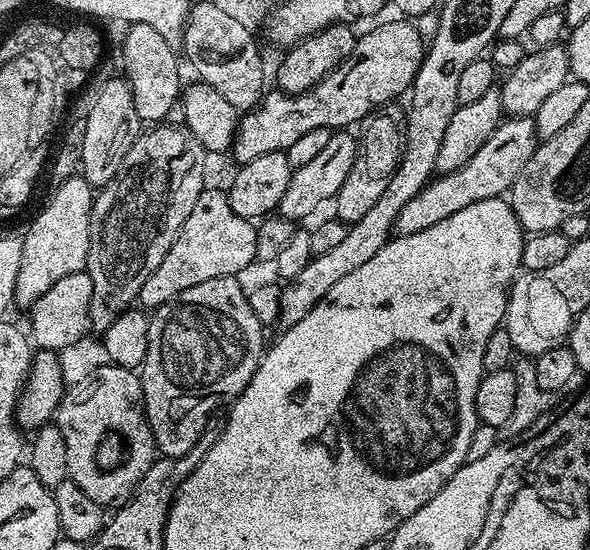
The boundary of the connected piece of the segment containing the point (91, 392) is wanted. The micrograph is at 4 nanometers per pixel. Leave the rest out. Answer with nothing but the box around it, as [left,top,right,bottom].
[55,367,155,509]

